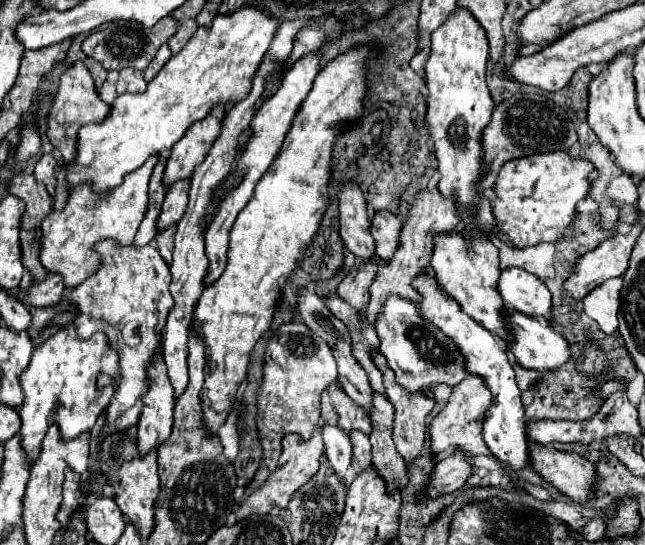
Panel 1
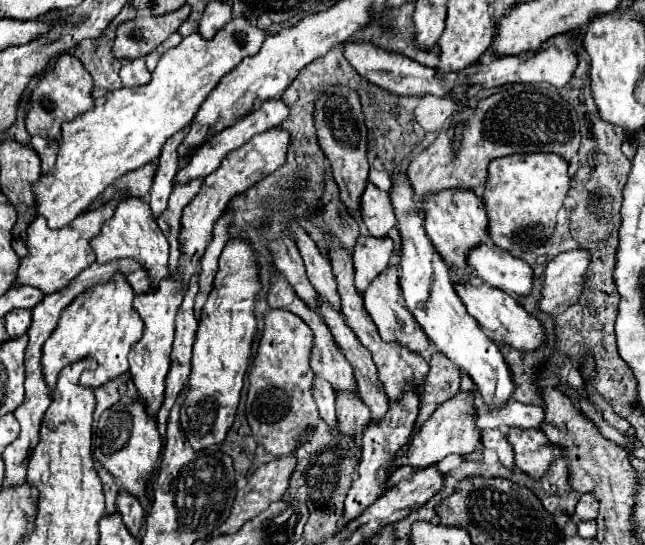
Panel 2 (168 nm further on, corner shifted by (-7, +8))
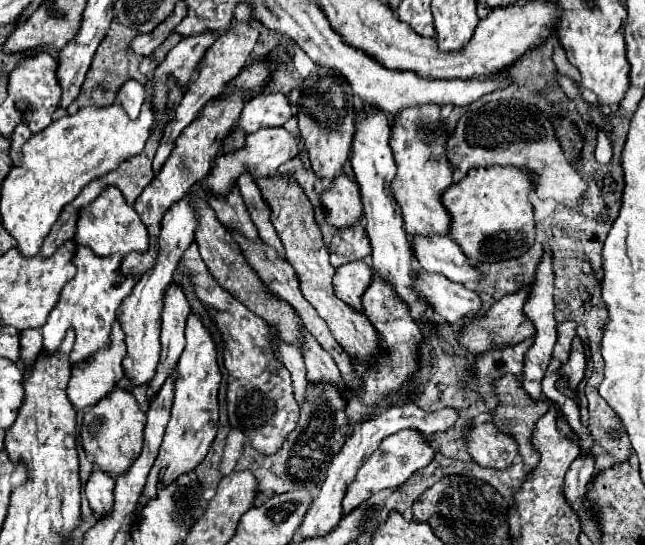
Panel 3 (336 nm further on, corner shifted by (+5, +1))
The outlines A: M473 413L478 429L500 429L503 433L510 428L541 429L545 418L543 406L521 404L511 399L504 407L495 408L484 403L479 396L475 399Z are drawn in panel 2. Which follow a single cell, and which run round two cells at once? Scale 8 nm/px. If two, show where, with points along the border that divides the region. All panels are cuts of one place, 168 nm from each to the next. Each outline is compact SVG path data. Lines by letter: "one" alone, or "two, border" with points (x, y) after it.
A: one

